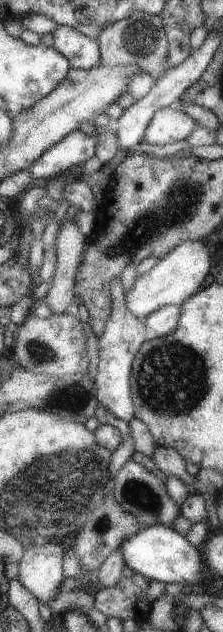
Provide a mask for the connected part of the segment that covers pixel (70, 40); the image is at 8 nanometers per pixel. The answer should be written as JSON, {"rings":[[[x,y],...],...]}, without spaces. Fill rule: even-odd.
{"rings":[[[59,25],[53,32],[53,47],[59,49],[69,61],[72,68],[94,68],[101,60],[98,40],[88,38],[66,25]]]}

